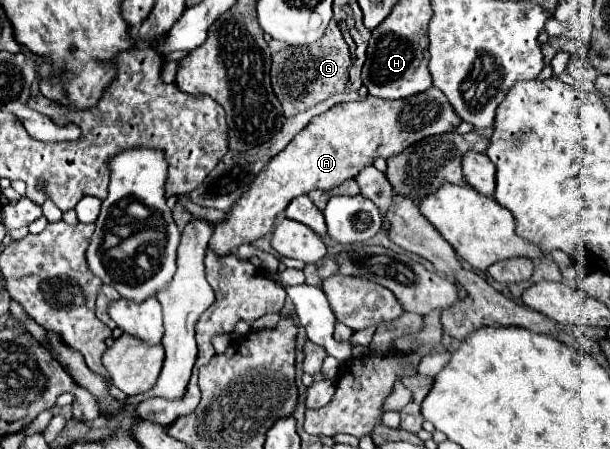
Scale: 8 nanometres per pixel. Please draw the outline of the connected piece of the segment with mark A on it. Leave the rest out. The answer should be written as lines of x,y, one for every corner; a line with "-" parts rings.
429,88
411,98
383,100
365,96
357,102
337,104
321,116
315,116
303,132
299,132
283,152
279,152
259,178
251,184
249,194
235,204
235,210
227,214
223,224
215,224
211,238
217,254
229,254
239,244
251,244
257,238
273,230
275,218
287,208
287,204
311,190
331,190
341,182
355,178
359,170
369,166
377,156
391,158
401,154
407,146
433,136
451,132
459,124
459,116
451,110
445,94
437,88

